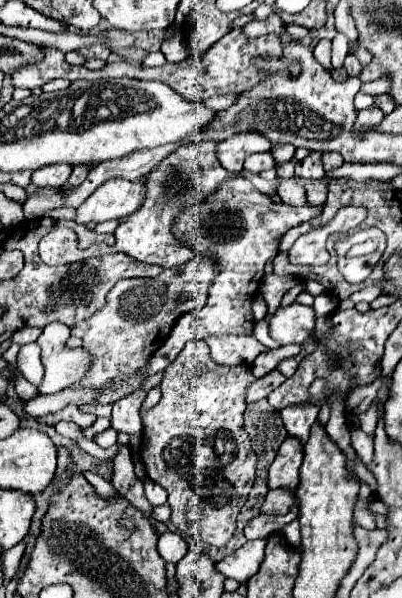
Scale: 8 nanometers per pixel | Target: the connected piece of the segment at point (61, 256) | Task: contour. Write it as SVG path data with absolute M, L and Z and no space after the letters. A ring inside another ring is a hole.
M55 227L39 243L39 257L47 265L61 265L87 259L85 249L79 249L77 233L69 227Z

